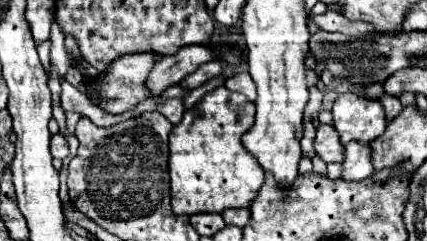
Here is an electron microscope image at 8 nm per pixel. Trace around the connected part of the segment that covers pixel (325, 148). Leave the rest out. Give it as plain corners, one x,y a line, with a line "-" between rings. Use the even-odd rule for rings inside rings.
318,125
314,137
314,151
324,163
342,163
344,145
338,139
338,133
330,125

